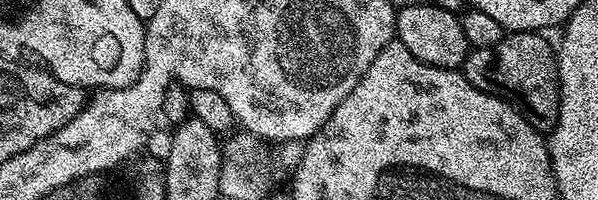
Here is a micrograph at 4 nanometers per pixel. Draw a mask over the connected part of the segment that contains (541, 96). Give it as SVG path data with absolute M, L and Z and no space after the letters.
M517 30L508 33L493 48L474 48L464 60L461 72L473 88L486 94L503 98L513 106L518 106L527 115L529 124L537 128L539 133L550 135L559 119L559 59L554 45L546 42L542 33L533 30Z

